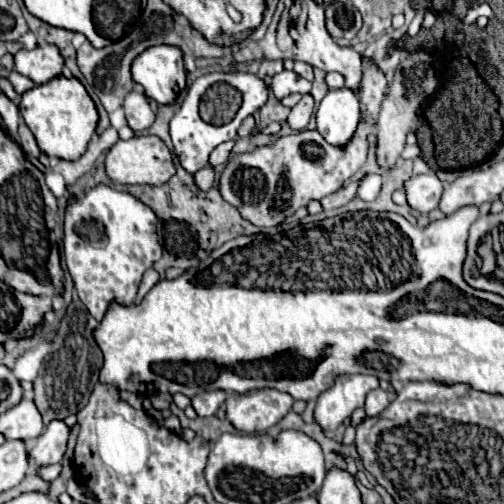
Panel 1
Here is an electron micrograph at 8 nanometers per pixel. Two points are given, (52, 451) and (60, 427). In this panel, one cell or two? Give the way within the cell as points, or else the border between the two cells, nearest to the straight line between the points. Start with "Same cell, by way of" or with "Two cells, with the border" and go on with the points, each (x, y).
Same cell, by way of (51, 439)

